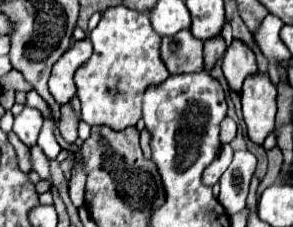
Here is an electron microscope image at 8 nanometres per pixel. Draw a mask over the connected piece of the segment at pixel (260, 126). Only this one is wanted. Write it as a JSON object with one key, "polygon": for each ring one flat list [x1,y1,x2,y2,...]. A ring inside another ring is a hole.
{"polygon":[[266,74,246,78,242,90,242,112,248,138,262,146,266,136,274,132,276,118,276,88,268,82]]}

